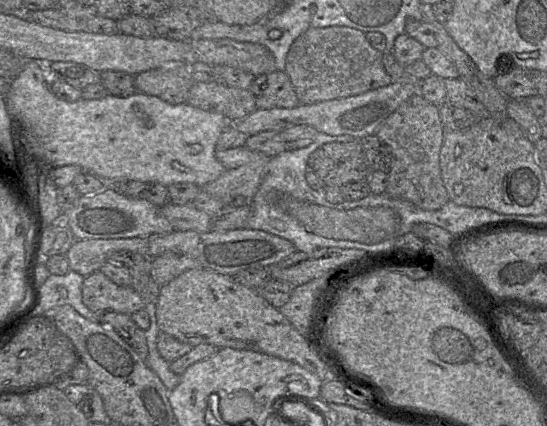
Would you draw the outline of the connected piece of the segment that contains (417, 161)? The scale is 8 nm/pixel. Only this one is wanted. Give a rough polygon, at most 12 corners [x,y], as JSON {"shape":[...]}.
{"shape":[[414,94],[377,127],[387,195],[423,210],[449,201],[439,106]]}

